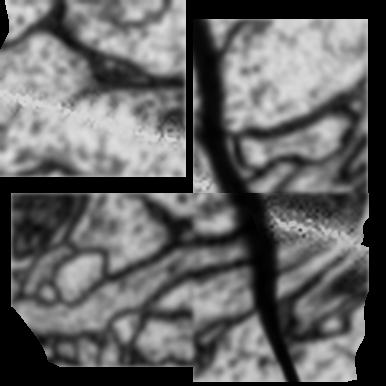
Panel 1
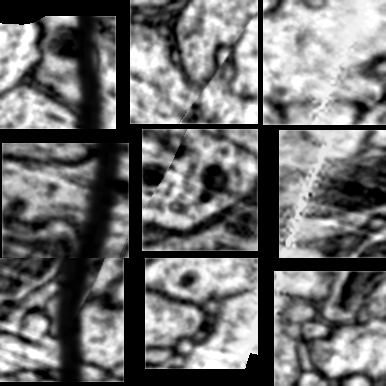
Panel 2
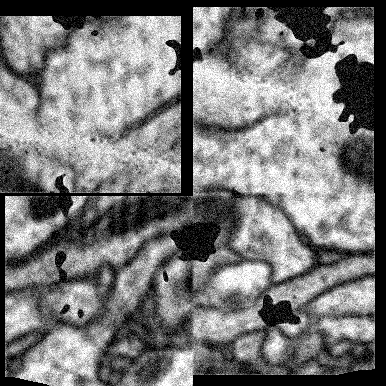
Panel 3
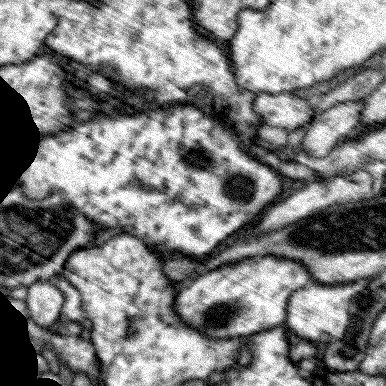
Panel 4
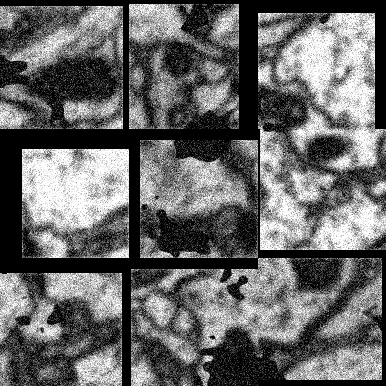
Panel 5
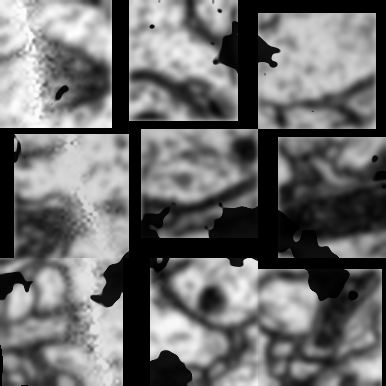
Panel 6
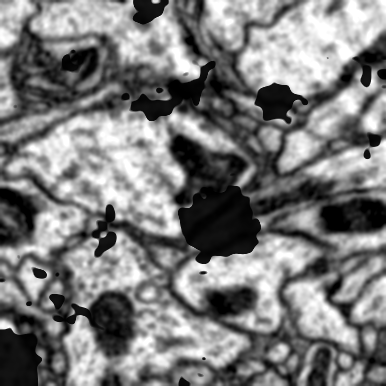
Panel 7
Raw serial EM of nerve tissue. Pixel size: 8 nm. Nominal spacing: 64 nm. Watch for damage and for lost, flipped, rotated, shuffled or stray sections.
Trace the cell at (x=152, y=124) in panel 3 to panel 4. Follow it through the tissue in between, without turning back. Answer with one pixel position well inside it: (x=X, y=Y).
(x=286, y=111)

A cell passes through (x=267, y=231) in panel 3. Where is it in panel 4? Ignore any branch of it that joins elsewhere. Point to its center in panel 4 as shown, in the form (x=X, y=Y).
(x=143, y=345)

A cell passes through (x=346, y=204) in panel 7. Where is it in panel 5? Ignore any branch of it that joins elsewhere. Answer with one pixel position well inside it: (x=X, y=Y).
(x=74, y=90)

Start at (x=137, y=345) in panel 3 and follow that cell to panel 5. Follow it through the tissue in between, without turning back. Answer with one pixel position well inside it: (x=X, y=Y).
(x=378, y=189)

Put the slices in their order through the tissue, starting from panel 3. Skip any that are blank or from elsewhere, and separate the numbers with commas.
3, 1, 2, 6, 4, 5, 7

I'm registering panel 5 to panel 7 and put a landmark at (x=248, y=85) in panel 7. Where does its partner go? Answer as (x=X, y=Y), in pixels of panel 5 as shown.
(x=253, y=193)

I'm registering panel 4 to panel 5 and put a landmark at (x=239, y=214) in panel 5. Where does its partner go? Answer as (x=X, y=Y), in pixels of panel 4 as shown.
(x=216, y=88)

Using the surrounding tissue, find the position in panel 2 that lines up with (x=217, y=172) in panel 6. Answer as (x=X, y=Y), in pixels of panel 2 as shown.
(x=195, y=199)

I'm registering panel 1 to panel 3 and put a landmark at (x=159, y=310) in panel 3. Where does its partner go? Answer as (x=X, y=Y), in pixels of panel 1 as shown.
(x=314, y=301)

